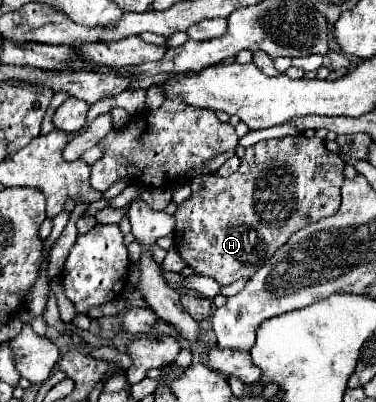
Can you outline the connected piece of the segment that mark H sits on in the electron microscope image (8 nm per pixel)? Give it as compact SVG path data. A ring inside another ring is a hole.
M286 136L278 140L264 140L246 148L240 168L228 176L204 174L190 182L192 196L176 210L176 238L182 260L196 272L214 278L218 284L232 284L240 278L252 278L274 252L300 228L332 216L340 206L340 186L344 182L344 160L324 148L324 140L312 136Z

